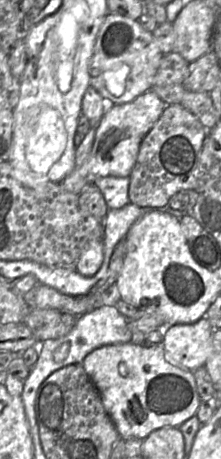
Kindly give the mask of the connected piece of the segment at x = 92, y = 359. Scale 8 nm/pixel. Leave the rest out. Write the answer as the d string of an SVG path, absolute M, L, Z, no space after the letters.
M132 342L103 345L91 351L82 365L100 393L103 405L120 437L144 440L151 432L162 427L179 427L196 415L201 404L193 371L186 370L170 360L160 345Z

